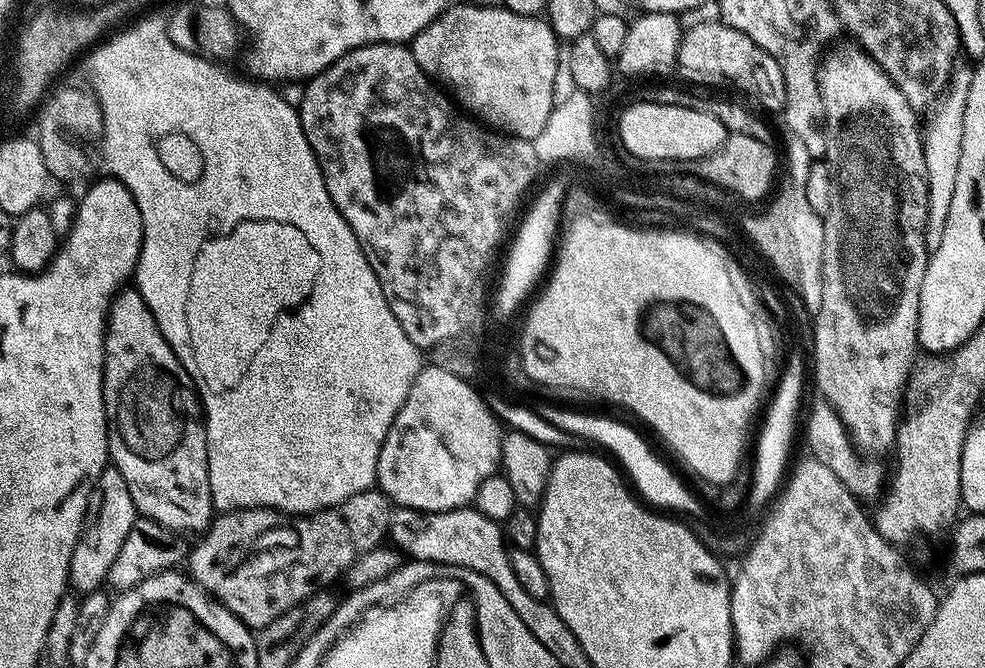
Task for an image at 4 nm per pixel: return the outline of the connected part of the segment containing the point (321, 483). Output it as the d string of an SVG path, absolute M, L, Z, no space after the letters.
M163 19L139 21L140 28L128 26L123 30L117 31L111 38L105 39L99 46L91 49L88 60L88 76L92 79L90 83L91 91L96 94L96 101L100 103L100 109L104 115L104 146L102 149L102 164L106 169L107 175L113 180L122 182L132 191L134 202L138 206L138 214L142 214L142 250L136 263L134 273L134 287L136 291L142 294L146 306L150 306L150 314L158 322L158 330L170 342L174 354L182 362L182 366L192 375L192 383L195 384L197 393L200 397L202 411L204 413L204 428L208 431L208 473L210 474L210 494L212 495L212 507L217 513L232 512L235 508L275 508L277 512L286 512L294 516L306 516L309 512L321 512L324 508L333 508L335 504L346 502L346 498L354 498L354 494L362 494L369 491L376 484L376 471L378 470L378 454L382 448L382 442L386 442L386 434L398 414L402 410L402 402L410 394L410 386L414 386L414 378L418 378L422 367L421 349L416 347L410 338L406 338L406 330L398 326L398 318L390 310L386 302L386 294L382 294L378 278L366 262L366 254L362 254L362 246L358 238L354 238L354 230L342 218L342 214L334 206L330 194L326 190L324 175L320 169L318 158L306 142L306 134L302 130L299 111L292 108L275 92L275 87L269 86L264 82L257 82L252 78L245 78L243 75L231 76L219 63L211 60L205 60L202 56L195 56L170 42L168 30Z

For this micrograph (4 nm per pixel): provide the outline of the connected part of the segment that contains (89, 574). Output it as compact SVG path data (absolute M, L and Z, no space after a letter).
M114 466L104 468L98 482L94 482L94 490L90 494L88 509L84 515L84 527L80 529L74 554L70 554L68 583L77 593L99 592L105 587L110 566L118 558L118 552L137 517L130 490L126 486L126 478L122 478L122 474Z

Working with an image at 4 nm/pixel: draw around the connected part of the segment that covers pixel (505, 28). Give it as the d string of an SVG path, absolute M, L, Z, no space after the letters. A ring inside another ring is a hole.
M460 2L422 29L411 40L410 47L420 69L433 81L441 85L449 84L456 91L455 99L459 107L487 127L533 141L546 126L554 107L554 76L562 53L561 45L547 19L539 15L523 16L505 6L488 7L477 2Z

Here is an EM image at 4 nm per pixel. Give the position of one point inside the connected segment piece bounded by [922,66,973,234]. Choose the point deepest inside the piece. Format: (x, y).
(942, 136)

